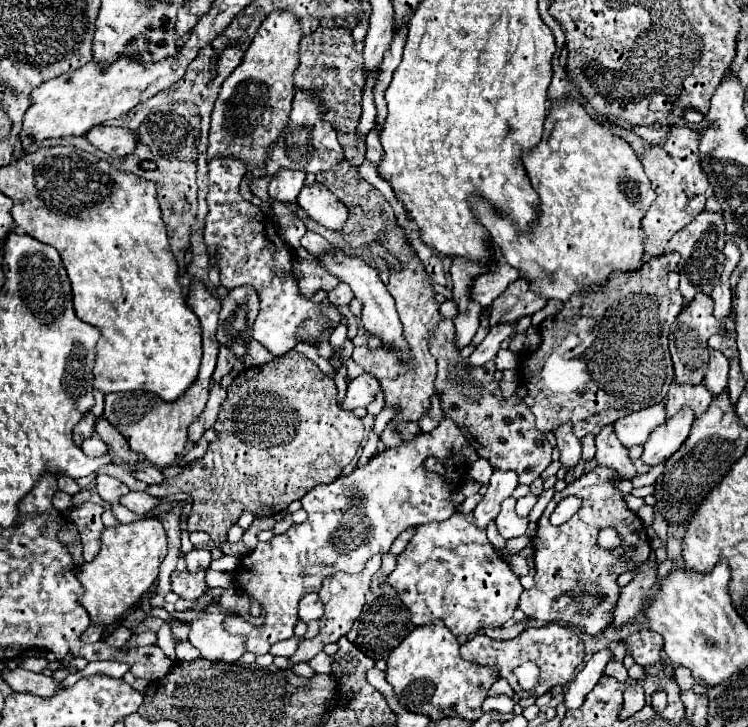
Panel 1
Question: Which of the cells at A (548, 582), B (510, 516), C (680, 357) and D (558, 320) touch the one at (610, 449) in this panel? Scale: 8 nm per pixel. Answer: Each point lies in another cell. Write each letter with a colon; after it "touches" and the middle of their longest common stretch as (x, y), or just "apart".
A: touches (611, 467)
B: apart
C: apart
D: touches (602, 427)

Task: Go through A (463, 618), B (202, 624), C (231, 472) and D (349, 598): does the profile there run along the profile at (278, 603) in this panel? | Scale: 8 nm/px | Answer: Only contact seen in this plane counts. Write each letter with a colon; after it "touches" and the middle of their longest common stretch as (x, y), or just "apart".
A: touches (434, 521)
B: touches (234, 633)
C: touches (320, 484)
D: touches (347, 572)

